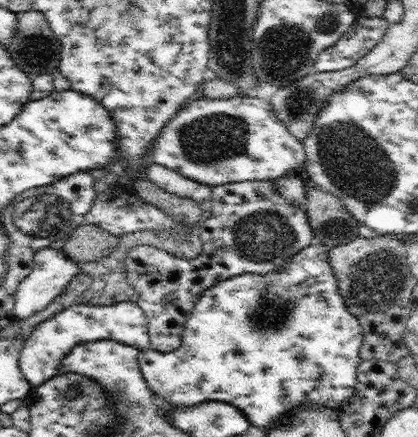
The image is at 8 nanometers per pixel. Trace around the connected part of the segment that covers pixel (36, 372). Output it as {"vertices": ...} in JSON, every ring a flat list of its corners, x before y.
{"vertices":[[121,302,113,306,71,305,40,322,25,342,18,359,19,369,32,386,37,387,58,374,60,361,76,345,91,341,111,340,137,346,140,350,152,349,148,318,136,303]]}

